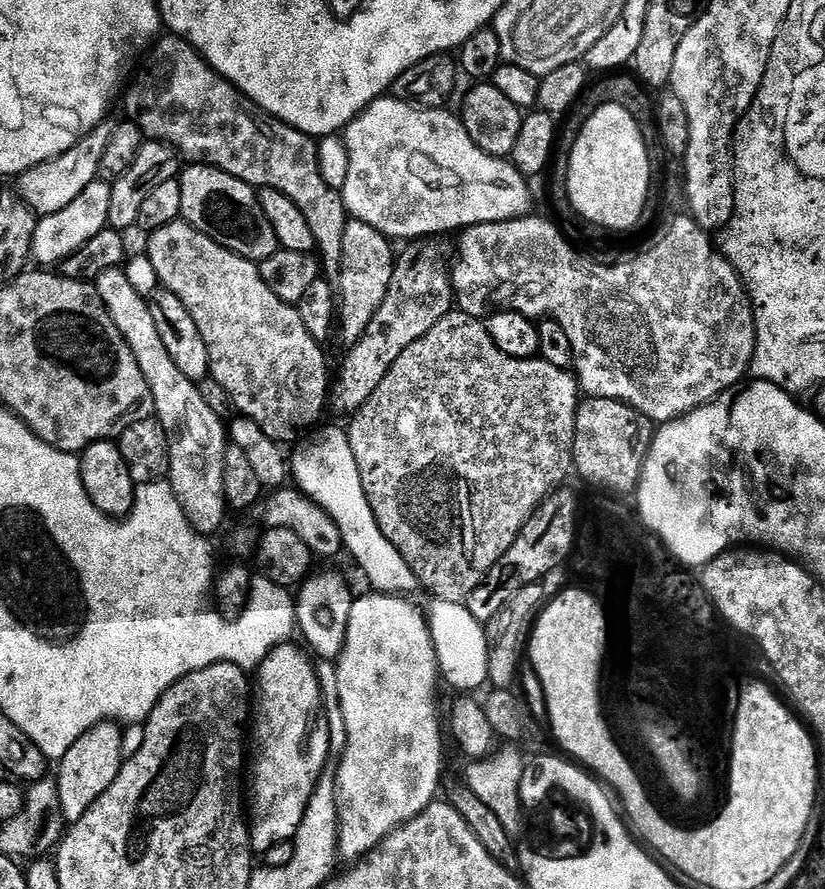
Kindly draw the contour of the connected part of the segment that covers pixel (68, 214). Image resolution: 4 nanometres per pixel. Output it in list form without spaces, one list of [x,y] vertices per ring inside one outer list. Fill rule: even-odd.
[[[111,183],[91,184],[70,206],[49,212],[37,223],[32,254],[40,266],[60,266],[76,252],[95,241],[100,232],[109,227],[108,219],[114,216],[114,188]],[[55,264],[55,265],[52,265]]]

